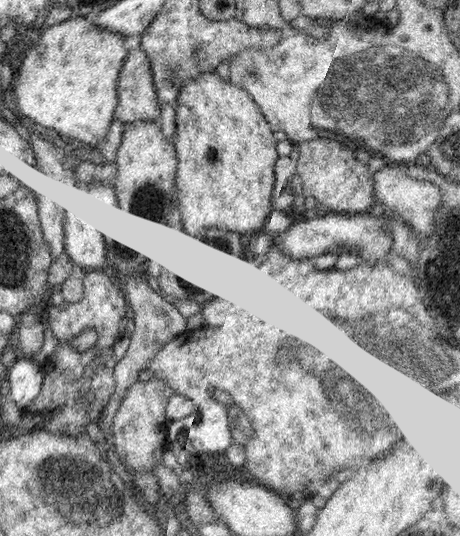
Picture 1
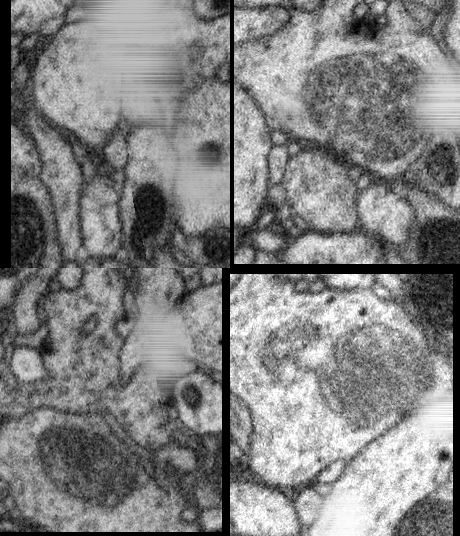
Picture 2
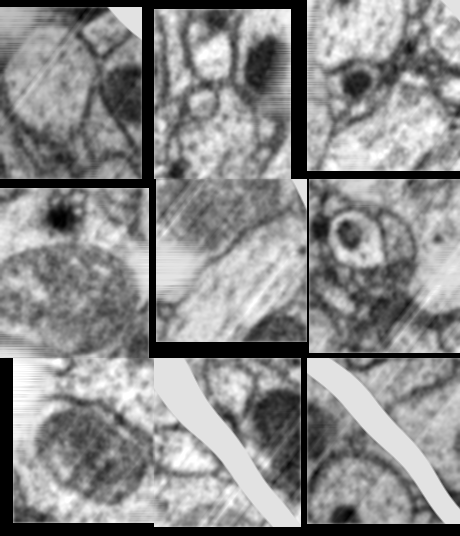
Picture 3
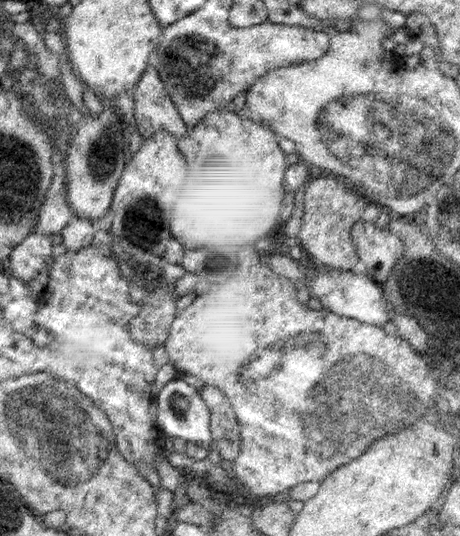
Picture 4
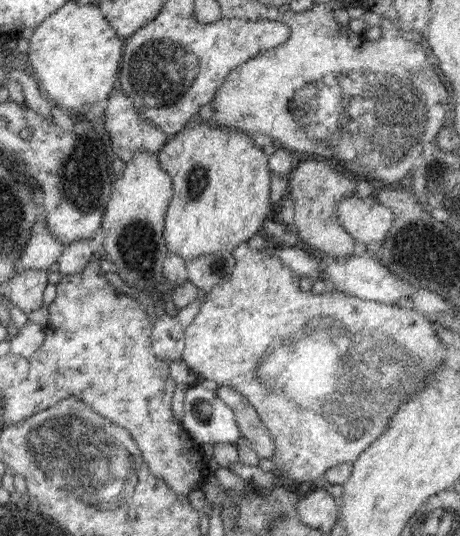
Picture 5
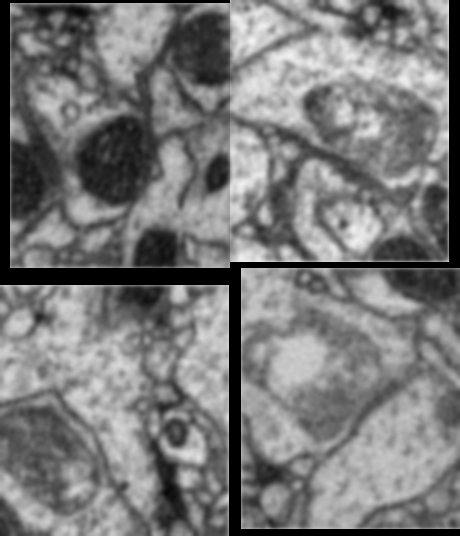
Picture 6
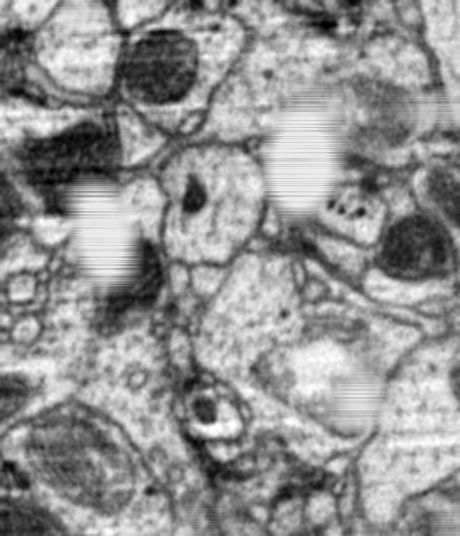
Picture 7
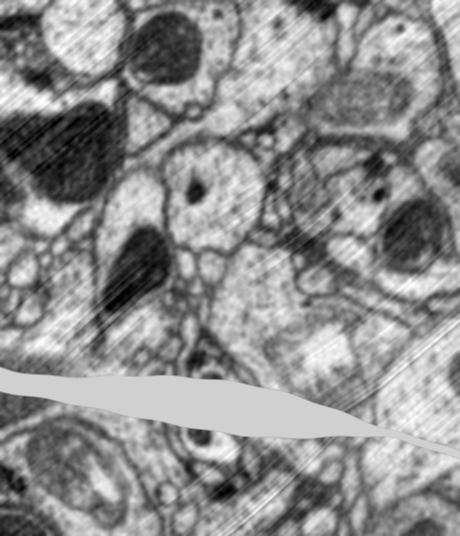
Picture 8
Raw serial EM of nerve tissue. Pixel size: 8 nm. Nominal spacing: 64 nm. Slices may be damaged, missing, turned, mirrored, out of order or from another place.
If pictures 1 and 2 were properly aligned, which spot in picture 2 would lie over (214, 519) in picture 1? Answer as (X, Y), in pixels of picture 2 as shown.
(211, 501)

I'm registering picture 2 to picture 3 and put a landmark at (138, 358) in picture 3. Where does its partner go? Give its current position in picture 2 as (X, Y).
(133, 365)

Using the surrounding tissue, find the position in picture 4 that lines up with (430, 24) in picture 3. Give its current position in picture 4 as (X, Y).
(303, 211)

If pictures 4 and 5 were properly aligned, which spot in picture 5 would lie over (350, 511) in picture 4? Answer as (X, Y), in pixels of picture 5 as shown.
(389, 487)

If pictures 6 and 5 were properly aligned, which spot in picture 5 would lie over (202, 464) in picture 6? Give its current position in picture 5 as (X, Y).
(234, 436)

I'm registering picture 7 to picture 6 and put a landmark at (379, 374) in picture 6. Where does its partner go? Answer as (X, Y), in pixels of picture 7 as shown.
(395, 364)

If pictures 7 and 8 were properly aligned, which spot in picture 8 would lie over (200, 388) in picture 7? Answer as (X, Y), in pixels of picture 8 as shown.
(206, 364)

